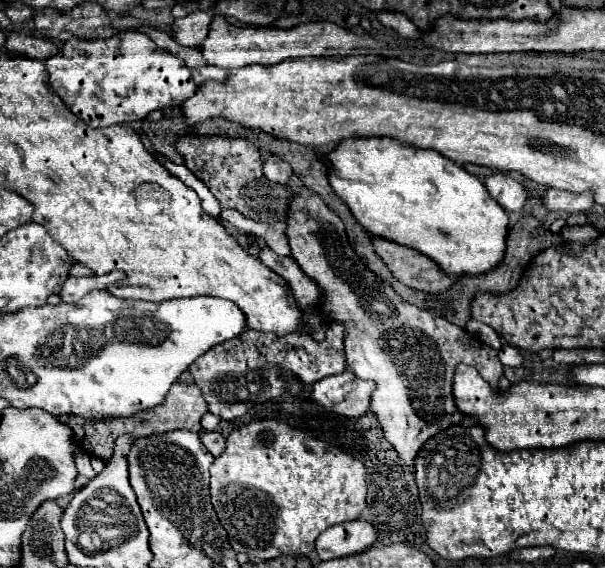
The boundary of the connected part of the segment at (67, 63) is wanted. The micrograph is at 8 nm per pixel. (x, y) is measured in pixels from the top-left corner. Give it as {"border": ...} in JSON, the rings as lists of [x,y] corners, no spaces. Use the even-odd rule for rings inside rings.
{"border":[[[118,31],[108,39],[70,39],[44,63],[50,85],[64,105],[92,127],[142,121],[156,109],[178,107],[196,91],[184,61],[156,47],[140,31]]]}

